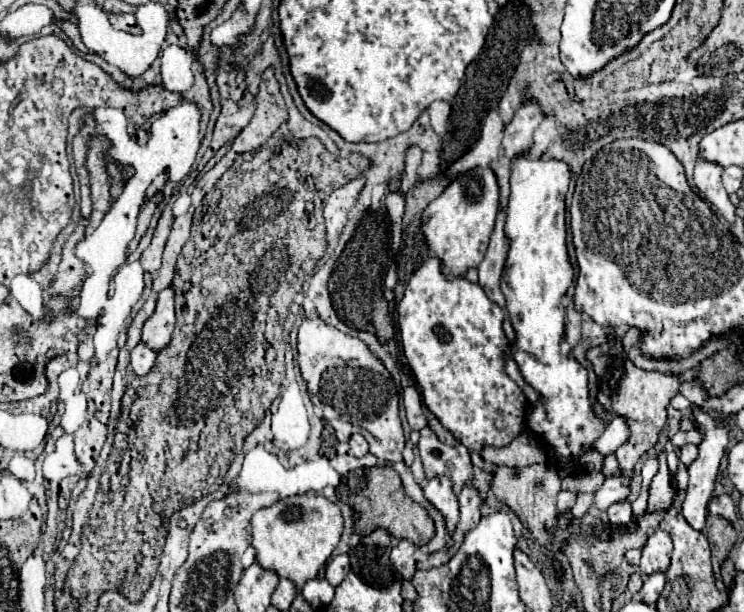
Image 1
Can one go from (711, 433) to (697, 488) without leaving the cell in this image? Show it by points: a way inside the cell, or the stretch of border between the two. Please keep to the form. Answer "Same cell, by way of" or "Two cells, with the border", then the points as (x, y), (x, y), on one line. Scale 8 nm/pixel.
Same cell, by way of (699, 488)

